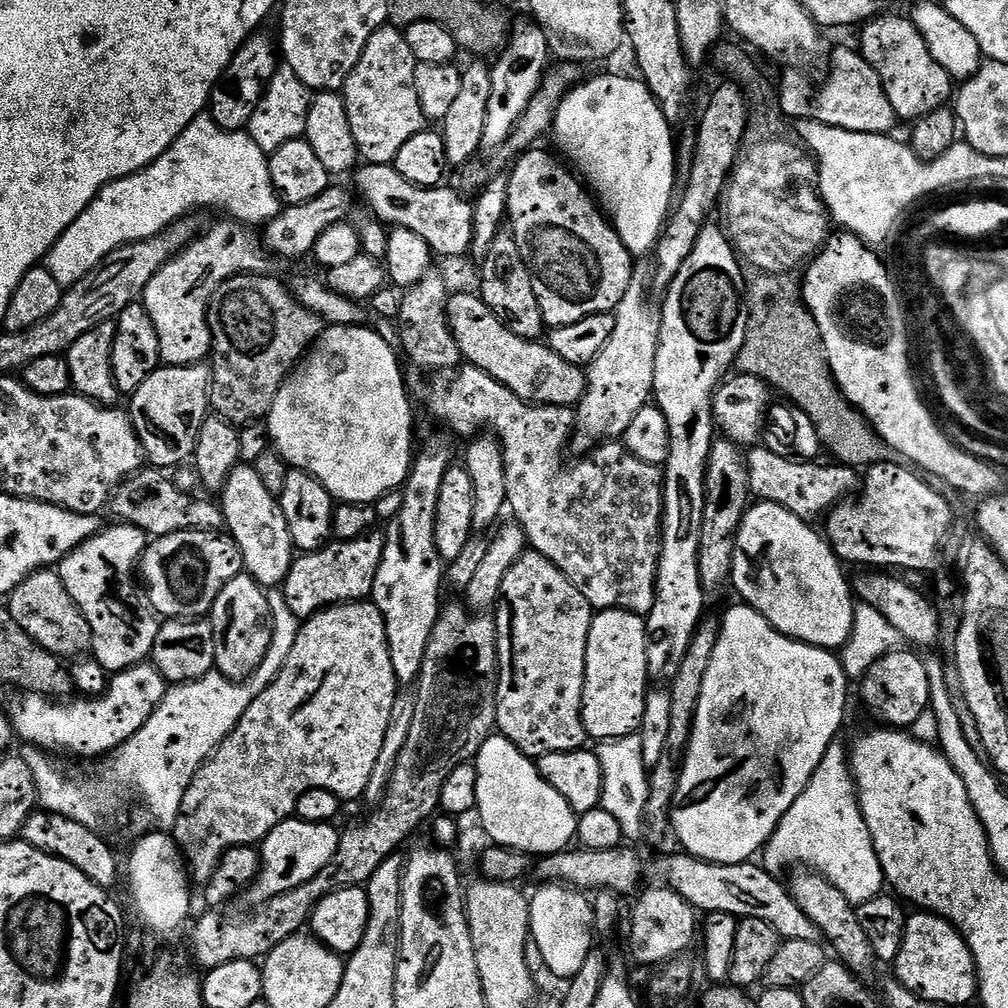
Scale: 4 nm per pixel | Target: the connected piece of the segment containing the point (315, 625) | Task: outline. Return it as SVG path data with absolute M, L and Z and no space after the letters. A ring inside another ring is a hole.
M337 604L303 621L284 663L284 671L250 702L236 729L196 771L182 798L174 839L180 846L191 879L195 883L197 880L200 886L207 885L228 849L259 845L274 826L295 813L298 798L302 798L306 790L321 788L330 790L341 801L359 801L381 753L397 697L398 681L394 662L390 662L386 626L375 604Z

